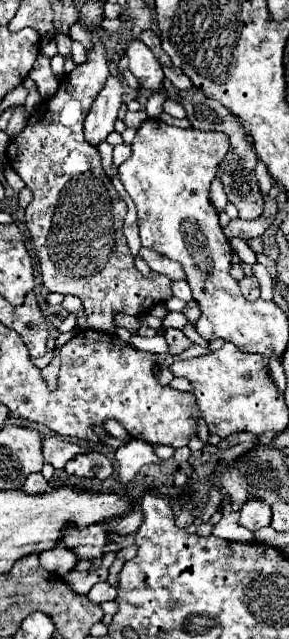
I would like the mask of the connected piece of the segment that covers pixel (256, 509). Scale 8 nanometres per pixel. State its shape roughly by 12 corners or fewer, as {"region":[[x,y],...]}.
{"region":[[248,499],[240,525],[256,531],[270,525],[270,505]]}

